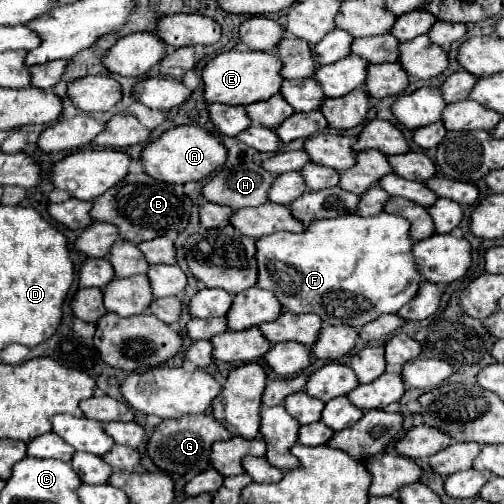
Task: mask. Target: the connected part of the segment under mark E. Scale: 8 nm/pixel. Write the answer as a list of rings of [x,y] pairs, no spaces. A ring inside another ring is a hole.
[[[236,49],[228,53],[220,53],[214,57],[202,71],[204,79],[204,95],[208,103],[228,103],[228,105],[250,105],[256,101],[270,99],[280,93],[280,83],[284,77],[280,75],[282,61],[276,53],[268,51],[252,51],[252,49]]]

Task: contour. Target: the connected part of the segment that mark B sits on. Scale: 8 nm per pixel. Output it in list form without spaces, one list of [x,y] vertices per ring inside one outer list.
[[[130,173],[128,177],[124,177],[124,181],[120,181],[94,201],[90,215],[94,221],[114,223],[120,229],[120,237],[138,245],[156,237],[176,239],[190,221],[192,205],[192,199],[184,193],[184,185],[160,183],[148,173]]]

